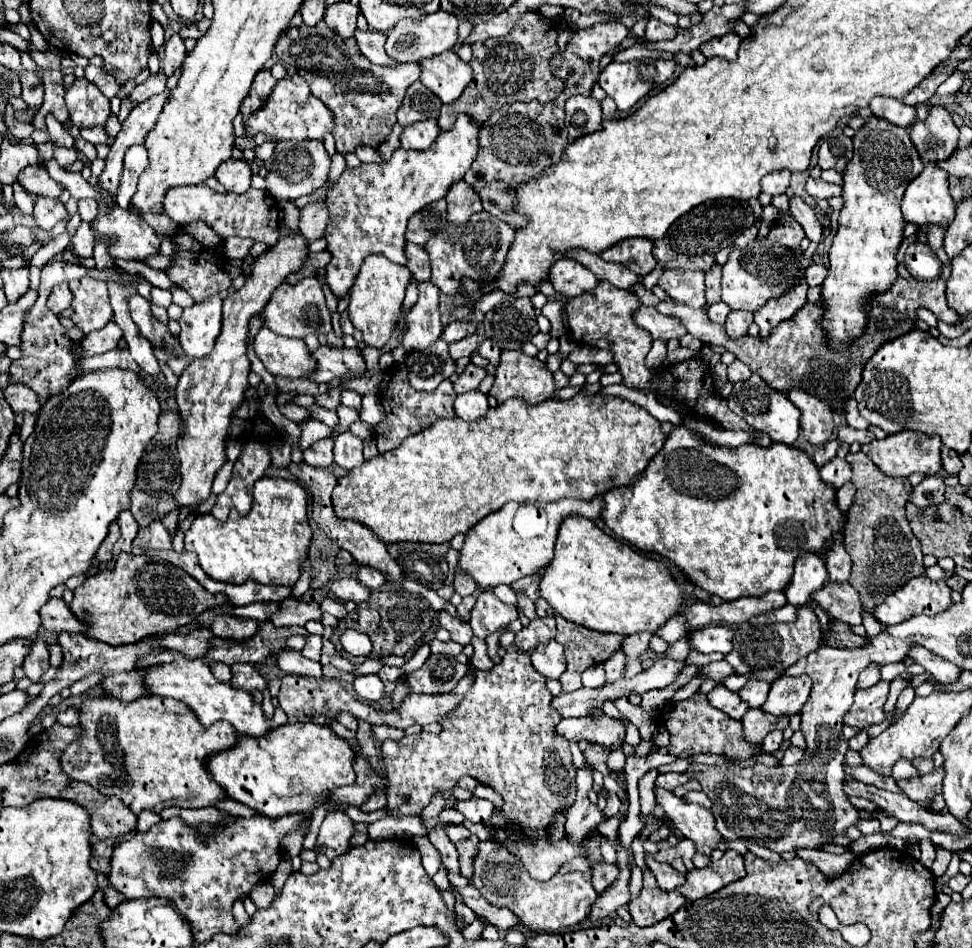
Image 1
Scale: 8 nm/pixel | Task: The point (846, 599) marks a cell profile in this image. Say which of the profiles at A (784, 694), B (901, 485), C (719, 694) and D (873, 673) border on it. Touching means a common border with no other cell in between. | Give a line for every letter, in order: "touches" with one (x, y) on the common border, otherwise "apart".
A: apart
B: touches (858, 594)
C: apart
D: apart

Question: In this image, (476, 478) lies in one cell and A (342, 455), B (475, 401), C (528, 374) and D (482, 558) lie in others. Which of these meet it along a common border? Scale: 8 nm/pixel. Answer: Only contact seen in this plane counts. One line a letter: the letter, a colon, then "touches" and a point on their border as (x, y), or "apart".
A: touches (358, 466)
B: touches (474, 420)
C: touches (525, 401)
D: touches (533, 501)

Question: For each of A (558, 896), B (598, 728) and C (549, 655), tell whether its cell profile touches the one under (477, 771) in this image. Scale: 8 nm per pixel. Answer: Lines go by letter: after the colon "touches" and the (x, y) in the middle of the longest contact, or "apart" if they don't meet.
A: touches (525, 867)
B: touches (560, 734)
C: touches (536, 669)

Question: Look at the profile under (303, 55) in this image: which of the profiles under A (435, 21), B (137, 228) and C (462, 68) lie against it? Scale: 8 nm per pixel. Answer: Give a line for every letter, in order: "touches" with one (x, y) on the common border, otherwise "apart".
A: touches (407, 62)
B: apart
C: touches (420, 70)

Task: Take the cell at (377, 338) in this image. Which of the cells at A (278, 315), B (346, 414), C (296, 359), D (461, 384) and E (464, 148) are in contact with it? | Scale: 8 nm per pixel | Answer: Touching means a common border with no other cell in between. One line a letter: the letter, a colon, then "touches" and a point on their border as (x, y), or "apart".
A: apart
B: apart
C: apart
D: apart
E: touches (368, 256)

